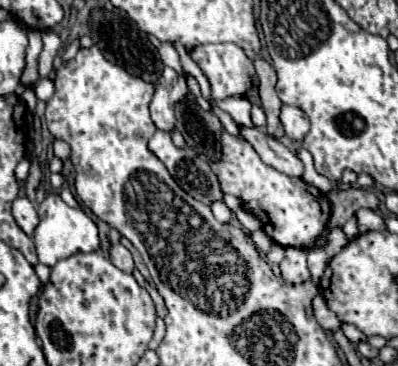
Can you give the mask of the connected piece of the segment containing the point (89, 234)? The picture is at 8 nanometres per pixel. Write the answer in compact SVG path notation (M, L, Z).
M50 193L46 195L46 199L38 205L38 215L40 215L40 223L34 229L34 245L38 251L38 259L40 263L52 267L56 261L70 257L74 253L90 253L90 251L98 251L100 247L100 239L98 239L98 229L94 225L94 221L78 207L68 207L58 193Z

